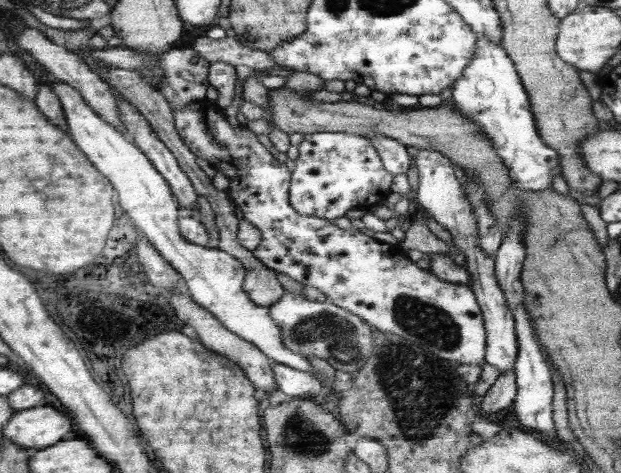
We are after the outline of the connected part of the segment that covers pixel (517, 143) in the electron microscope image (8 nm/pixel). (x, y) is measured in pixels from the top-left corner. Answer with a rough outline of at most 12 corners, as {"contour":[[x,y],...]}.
{"contour":[[477,37],[452,105],[516,187],[553,189],[557,151],[502,44]]}

